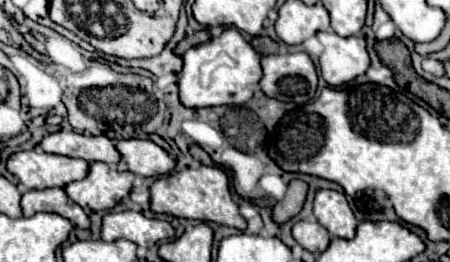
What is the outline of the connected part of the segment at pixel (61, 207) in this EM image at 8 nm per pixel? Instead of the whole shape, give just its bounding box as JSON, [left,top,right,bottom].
[22,189,90,229]

